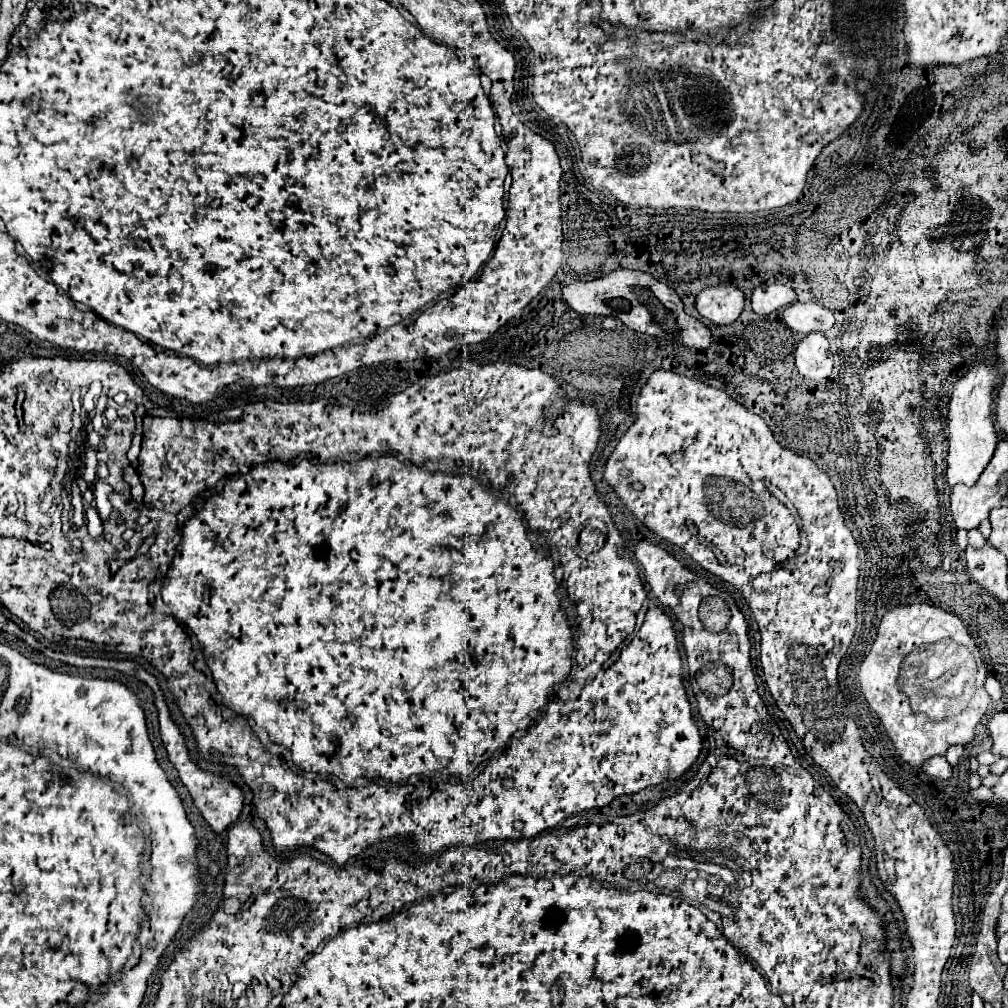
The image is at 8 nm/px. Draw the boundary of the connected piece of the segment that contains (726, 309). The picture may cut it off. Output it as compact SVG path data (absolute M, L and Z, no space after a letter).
M734 285L710 287L698 293L696 309L714 325L730 325L744 309L744 293Z

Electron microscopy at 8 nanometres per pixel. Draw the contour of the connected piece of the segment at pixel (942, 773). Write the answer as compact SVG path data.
M930 757L922 765L922 771L932 775L932 777L938 777L938 779L948 779L952 775L952 767L950 767L950 763L944 757Z

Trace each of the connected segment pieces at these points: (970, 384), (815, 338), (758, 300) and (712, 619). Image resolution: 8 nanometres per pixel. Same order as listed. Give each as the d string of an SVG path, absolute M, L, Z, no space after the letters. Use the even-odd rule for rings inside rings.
M982 361L972 365L956 383L950 395L950 411L948 411L948 485L954 487L956 483L972 485L980 477L980 473L990 463L994 449L998 445L998 435L994 429L992 419L992 393L998 387L998 371L994 363Z
M822 333L806 335L794 349L794 363L802 377L820 381L832 373L832 355L828 339Z
M786 285L756 287L750 297L750 307L758 315L770 315L772 311L790 305L794 299L796 299L796 293Z
M714 595L714 597L702 599L702 603L698 607L698 617L700 617L706 631L720 633L728 627L732 613L730 613L728 603L722 597Z

